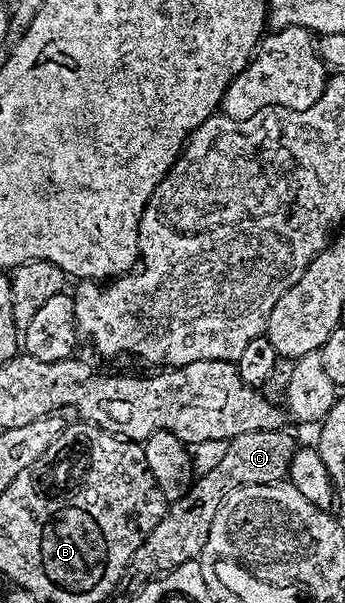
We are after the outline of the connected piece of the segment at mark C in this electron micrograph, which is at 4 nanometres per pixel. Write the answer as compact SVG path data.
M287 430L255 431L242 433L237 439L227 444L228 453L217 463L216 468L201 481L196 487L196 495L189 499L180 499L171 504L170 510L164 520L148 535L144 543L142 554L138 559L138 567L152 573L167 573L187 563L197 562L204 551L204 546L209 546L213 538L212 526L220 515L220 506L224 498L231 491L239 492L241 489L282 483L288 479L292 458L298 450L298 442L292 435L287 435Z

